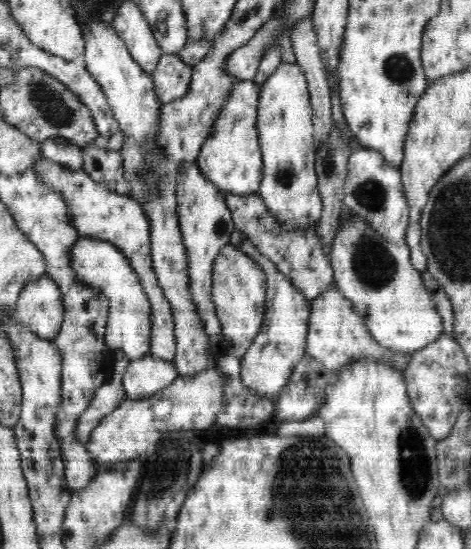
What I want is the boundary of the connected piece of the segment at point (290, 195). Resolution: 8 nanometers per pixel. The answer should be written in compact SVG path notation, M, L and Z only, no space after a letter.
M281 62L277 70L261 83L259 92L256 123L263 178L256 193L286 230L307 230L318 223L322 215L323 201L315 173L317 151L312 118L312 104L303 71L296 62Z

